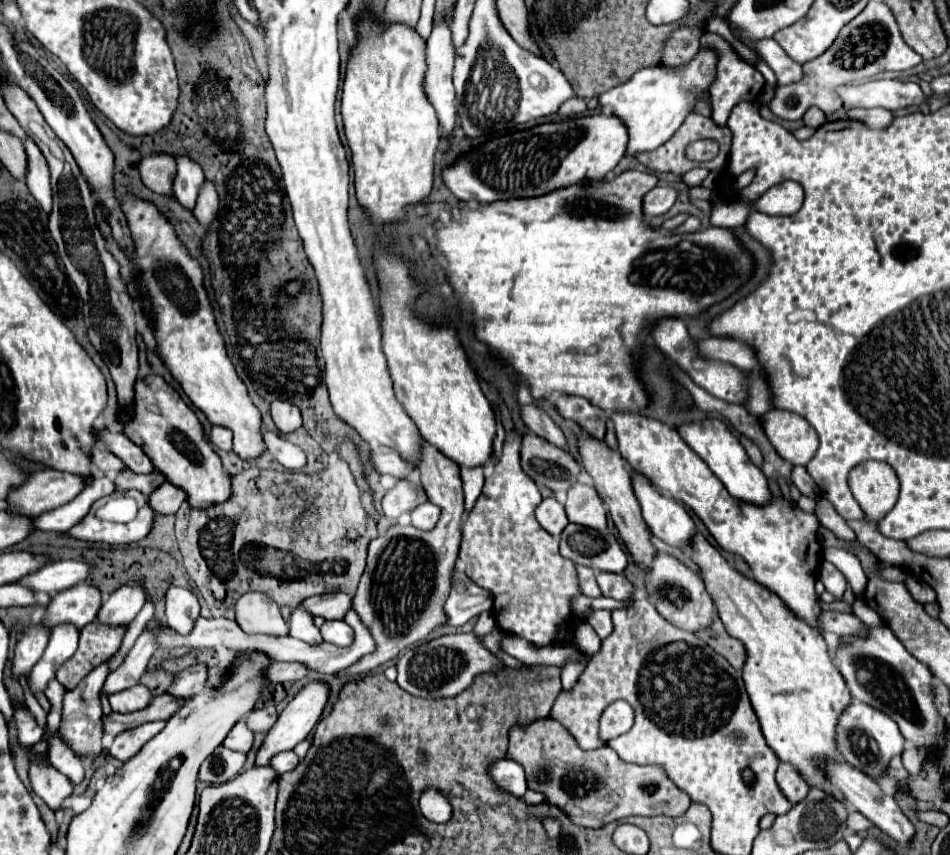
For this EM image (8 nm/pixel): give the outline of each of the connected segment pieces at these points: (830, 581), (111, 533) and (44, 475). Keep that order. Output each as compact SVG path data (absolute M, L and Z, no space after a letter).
M822 562L820 568L818 568L818 580L826 586L826 590L830 594L834 594L836 600L842 598L844 588L846 588L846 580L844 580L844 574L834 564Z
M138 492L138 506L140 506L140 512L138 512L136 520L126 522L126 524L118 524L118 522L110 522L110 520L100 520L96 516L96 510L98 510L98 502L96 502L92 506L90 514L80 524L76 524L72 530L68 530L68 534L78 540L106 542L106 544L140 542L152 530L156 512L150 508L148 496L144 496L142 492Z
M40 470L30 474L30 478L8 496L8 502L12 512L40 516L42 512L74 500L74 496L78 496L84 488L86 480L82 480L82 476L74 476L70 472Z

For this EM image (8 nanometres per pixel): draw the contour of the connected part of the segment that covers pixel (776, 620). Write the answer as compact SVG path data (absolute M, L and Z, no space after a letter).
M700 532L694 534L690 558L698 566L706 590L714 596L718 616L722 616L728 634L746 648L742 678L766 742L782 762L794 764L810 786L830 786L818 762L822 756L838 758L834 730L838 716L850 704L850 692L832 662L822 632L802 624L772 590L732 568Z

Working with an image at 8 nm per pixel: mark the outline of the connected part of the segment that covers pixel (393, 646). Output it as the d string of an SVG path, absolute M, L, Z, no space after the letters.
M422 440L422 462L418 470L430 502L442 508L442 516L432 530L392 526L386 534L370 542L366 572L354 596L354 610L370 628L376 640L376 652L364 656L358 664L340 674L364 674L394 660L404 648L424 642L432 630L446 620L442 606L450 592L450 578L460 550L460 523L465 511L460 468L438 452L438 448Z

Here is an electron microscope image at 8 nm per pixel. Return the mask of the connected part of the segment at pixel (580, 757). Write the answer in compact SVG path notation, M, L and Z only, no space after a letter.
M538 718L530 724L524 726L516 724L514 728L510 728L508 758L518 760L526 768L528 788L544 792L548 804L556 804L558 808L562 808L568 814L568 818L580 826L600 828L608 822L628 816L682 816L682 812L686 812L690 806L690 798L686 796L686 792L678 790L666 776L666 772L662 772L662 768L658 768L656 764L654 766L628 764L610 746L592 752L582 752L574 738L568 736L568 732L562 728L562 724L550 718Z

